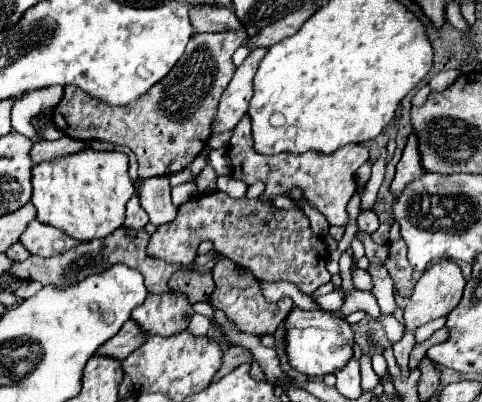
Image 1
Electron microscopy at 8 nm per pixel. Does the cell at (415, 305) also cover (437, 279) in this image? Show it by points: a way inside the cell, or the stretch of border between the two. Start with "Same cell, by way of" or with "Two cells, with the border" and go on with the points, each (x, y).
Same cell, by way of (431, 295)

